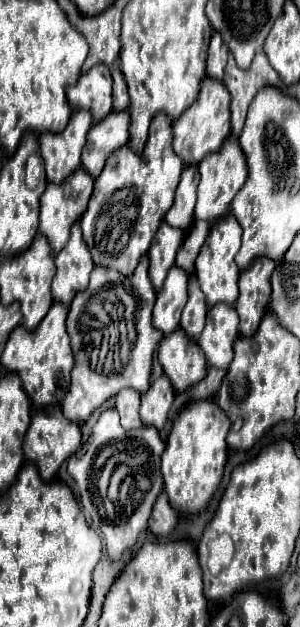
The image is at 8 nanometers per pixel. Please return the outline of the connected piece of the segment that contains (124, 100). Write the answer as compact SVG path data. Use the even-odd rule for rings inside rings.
M117 63L111 67L111 73L113 73L113 111L125 111L129 107L129 93Z

